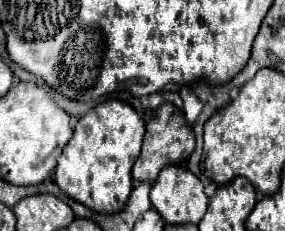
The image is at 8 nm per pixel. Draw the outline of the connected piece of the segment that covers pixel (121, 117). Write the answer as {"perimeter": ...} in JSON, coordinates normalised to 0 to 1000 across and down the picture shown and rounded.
{"perimeter":[[[368,437],[340,455],[263,541],[263,584],[193,723],[193,792],[235,853],[333,922],[411,922],[446,887],[467,818],[460,723],[488,680],[502,576],[509,532],[453,446]]]}

